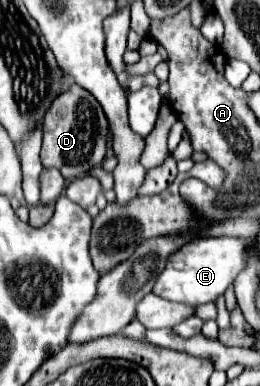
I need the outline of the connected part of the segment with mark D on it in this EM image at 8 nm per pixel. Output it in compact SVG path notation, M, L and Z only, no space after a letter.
M73 84L51 104L43 120L41 162L45 168L57 168L67 182L89 174L91 168L101 166L107 152L109 122L101 104L81 86Z

